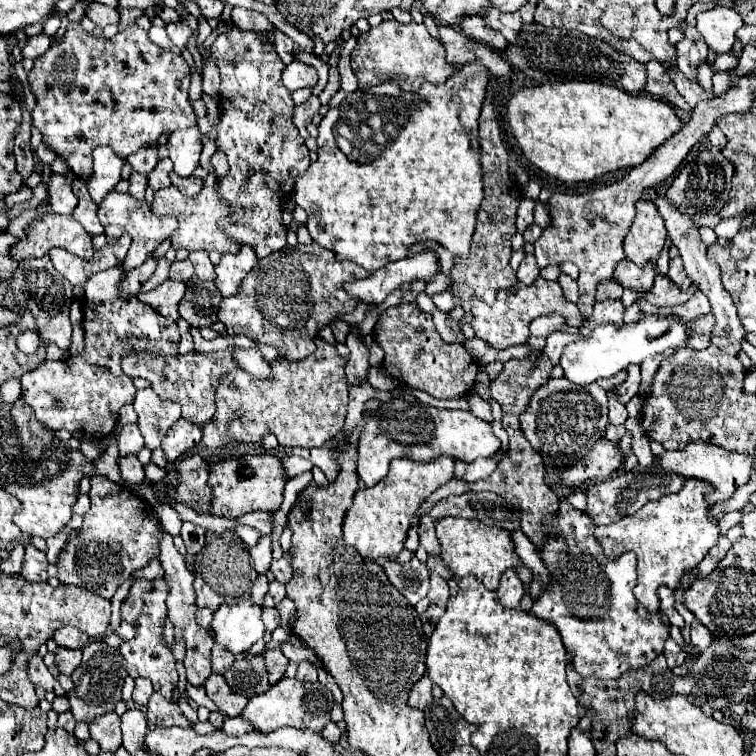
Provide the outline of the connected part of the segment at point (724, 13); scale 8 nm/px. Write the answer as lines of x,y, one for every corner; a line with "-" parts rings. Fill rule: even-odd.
715,6
697,14
697,30
705,38
709,50
723,54
729,52
735,42
735,32
743,26
741,16
733,8

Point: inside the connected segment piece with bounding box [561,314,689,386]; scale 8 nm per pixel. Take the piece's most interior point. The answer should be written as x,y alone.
609,349

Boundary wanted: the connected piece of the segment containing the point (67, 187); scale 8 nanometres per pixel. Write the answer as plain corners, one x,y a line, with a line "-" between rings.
53,174
47,182
47,194
49,194
49,208
55,214
69,216
77,206
77,198
71,192
71,182
65,176

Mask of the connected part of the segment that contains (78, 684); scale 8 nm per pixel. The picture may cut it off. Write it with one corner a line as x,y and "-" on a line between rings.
91,642
83,648
83,662
81,666
71,674
73,678
73,690
69,692
71,702
71,714
75,722
91,722
93,718
113,712
115,704
121,700
121,688
123,680
127,676
125,658
121,658
119,648
109,648
103,642

